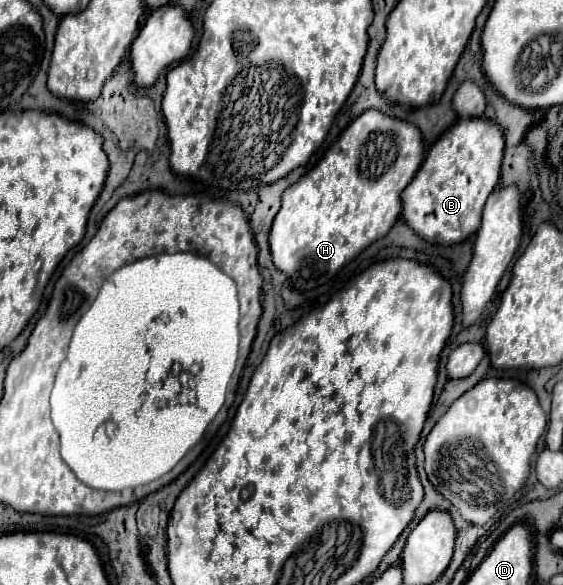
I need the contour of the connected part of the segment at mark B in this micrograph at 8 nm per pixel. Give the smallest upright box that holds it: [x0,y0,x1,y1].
[402,117,504,245]

